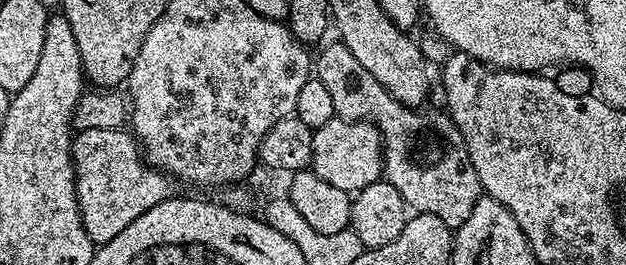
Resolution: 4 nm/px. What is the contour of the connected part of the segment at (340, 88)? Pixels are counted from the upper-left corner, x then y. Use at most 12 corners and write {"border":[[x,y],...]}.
{"border":[[348,46],[316,56],[343,120],[368,120],[407,209],[456,230],[483,195],[449,118],[396,102]]}

